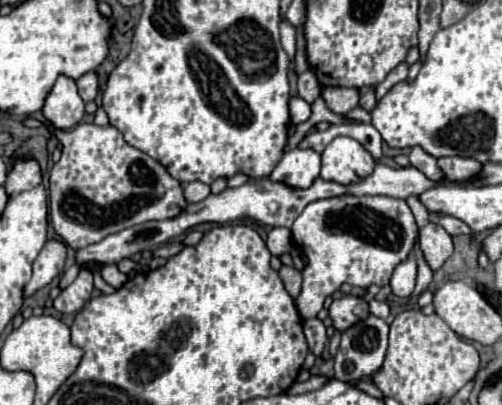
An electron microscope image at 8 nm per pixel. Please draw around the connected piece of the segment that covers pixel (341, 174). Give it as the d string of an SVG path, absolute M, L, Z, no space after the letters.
M338 136L322 152L322 172L324 180L334 180L338 184L350 184L350 180L362 180L374 170L376 160L352 138Z

